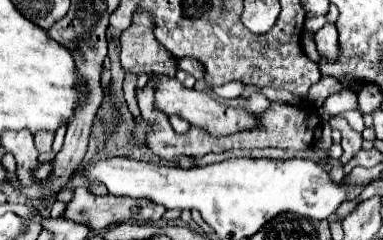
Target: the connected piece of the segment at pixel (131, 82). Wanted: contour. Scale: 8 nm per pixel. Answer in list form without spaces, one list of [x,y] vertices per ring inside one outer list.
[[[127,75],[125,83],[123,83],[123,91],[125,91],[125,101],[129,105],[129,111],[133,117],[141,119],[141,111],[137,107],[137,99],[135,99],[135,87],[137,87],[137,77],[135,75]]]

